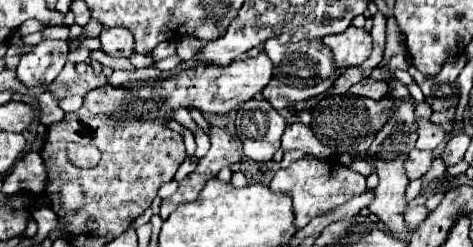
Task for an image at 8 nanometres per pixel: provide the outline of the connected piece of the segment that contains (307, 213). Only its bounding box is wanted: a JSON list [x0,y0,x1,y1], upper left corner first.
[269,157,367,229]

